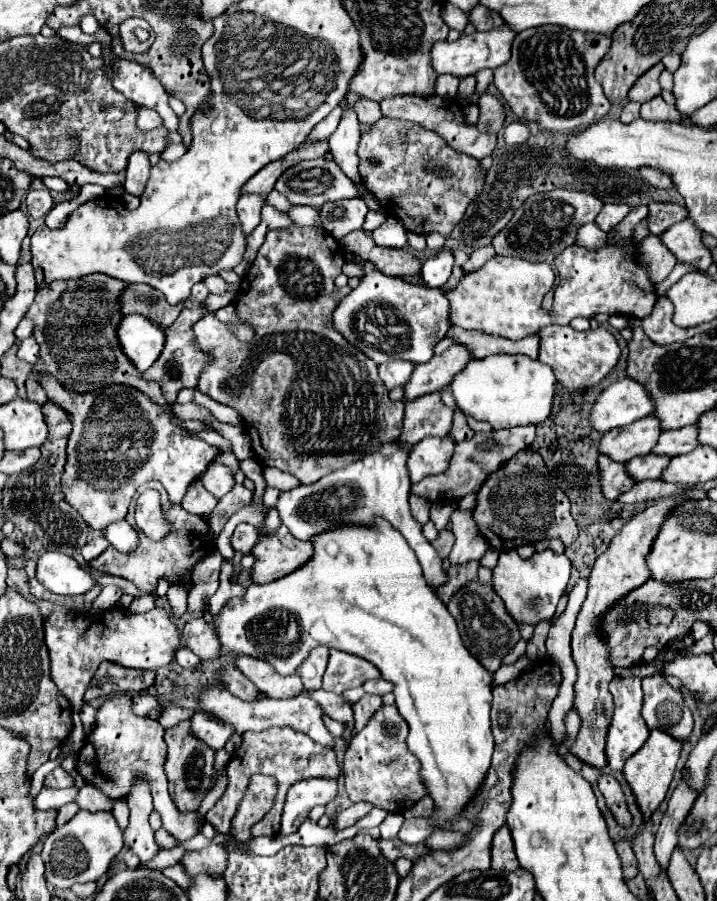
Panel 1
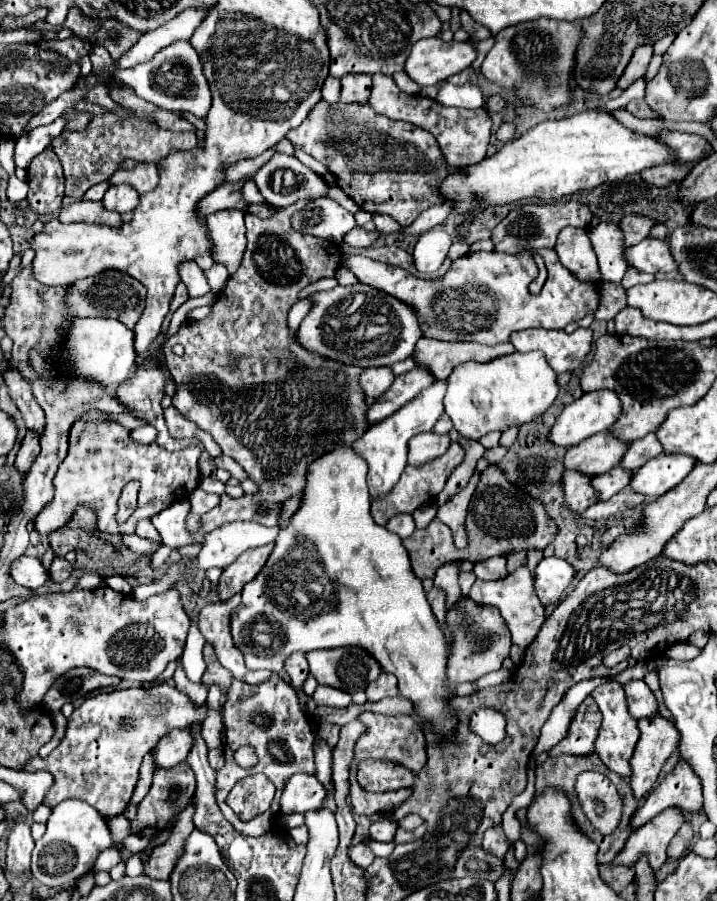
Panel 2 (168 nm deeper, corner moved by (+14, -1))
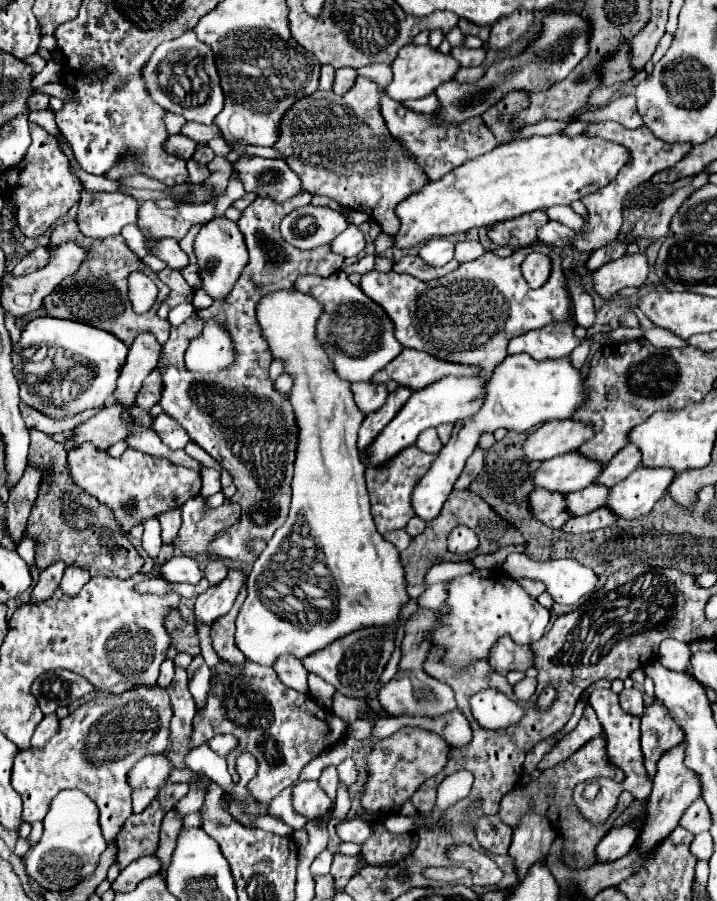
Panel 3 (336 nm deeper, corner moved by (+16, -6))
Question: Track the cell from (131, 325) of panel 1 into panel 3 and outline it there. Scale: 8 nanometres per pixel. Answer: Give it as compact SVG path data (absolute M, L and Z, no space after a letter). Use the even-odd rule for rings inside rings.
M38 317L38 319L34 319L32 323L28 323L24 327L22 339L20 339L18 347L14 347L14 351L12 351L14 375L16 375L16 379L20 383L20 399L26 405L32 407L32 391L28 391L28 387L24 387L24 373L20 371L20 351L24 351L24 347L40 347L40 343L54 345L54 347L60 347L64 351L72 351L72 355L76 355L80 359L88 359L88 363L92 363L92 373L94 373L92 375L92 383L76 399L72 399L72 403L66 403L64 407L52 407L52 403L40 403L40 411L42 413L48 411L50 417L68 417L68 415L80 413L84 409L90 409L90 407L102 407L112 397L112 393L116 391L120 369L126 363L128 347L118 337L114 337L112 333L102 331L98 327L84 325L84 323L78 323L78 321L56 319L56 317Z

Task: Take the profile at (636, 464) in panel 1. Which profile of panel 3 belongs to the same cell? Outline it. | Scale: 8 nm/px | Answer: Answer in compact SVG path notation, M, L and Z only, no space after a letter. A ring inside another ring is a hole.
M592 483L592 487L584 487L580 491L568 493L566 495L566 503L568 503L568 511L578 517L578 515L586 515L598 507L604 507L608 501L608 487Z

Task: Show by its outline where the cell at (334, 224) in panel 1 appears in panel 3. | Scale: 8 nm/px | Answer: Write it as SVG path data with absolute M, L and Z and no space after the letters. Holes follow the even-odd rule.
M306 205L282 219L282 237L298 249L314 249L324 243L332 243L344 229L348 221L340 211L330 207Z

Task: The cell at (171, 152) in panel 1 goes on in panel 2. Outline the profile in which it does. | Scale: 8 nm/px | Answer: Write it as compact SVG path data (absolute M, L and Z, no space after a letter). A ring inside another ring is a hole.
M138 164L132 170L118 170L110 178L110 184L128 182L130 186L136 186L138 194L146 194L158 186L158 168L156 164Z

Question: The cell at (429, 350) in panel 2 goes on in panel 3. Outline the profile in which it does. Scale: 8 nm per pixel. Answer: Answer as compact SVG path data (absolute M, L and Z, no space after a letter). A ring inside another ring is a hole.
M404 349L388 367L378 371L372 381L374 383L388 383L390 379L398 381L398 385L408 385L410 389L418 391L442 377L454 375L454 377L470 377L480 375L480 367L470 367L462 363L450 363L434 359L430 353L418 351L418 349Z

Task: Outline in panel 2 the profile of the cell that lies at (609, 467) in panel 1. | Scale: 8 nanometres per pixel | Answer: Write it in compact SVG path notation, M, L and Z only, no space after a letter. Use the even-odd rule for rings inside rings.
M568 470L566 474L562 474L560 482L562 482L566 504L576 514L582 514L590 504L598 502L598 494L594 494L594 488L590 486L590 482L592 482L590 476Z

